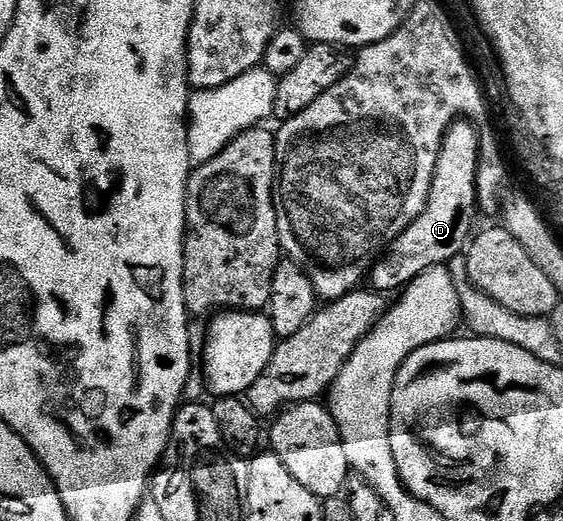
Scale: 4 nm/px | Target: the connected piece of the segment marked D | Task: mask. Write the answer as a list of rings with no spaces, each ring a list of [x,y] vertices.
[[[457,121],[451,125],[442,140],[424,211],[379,256],[368,274],[375,292],[399,292],[428,267],[447,264],[451,257],[463,252],[471,236],[474,209],[478,207],[477,171],[481,150],[479,132],[471,122]]]

